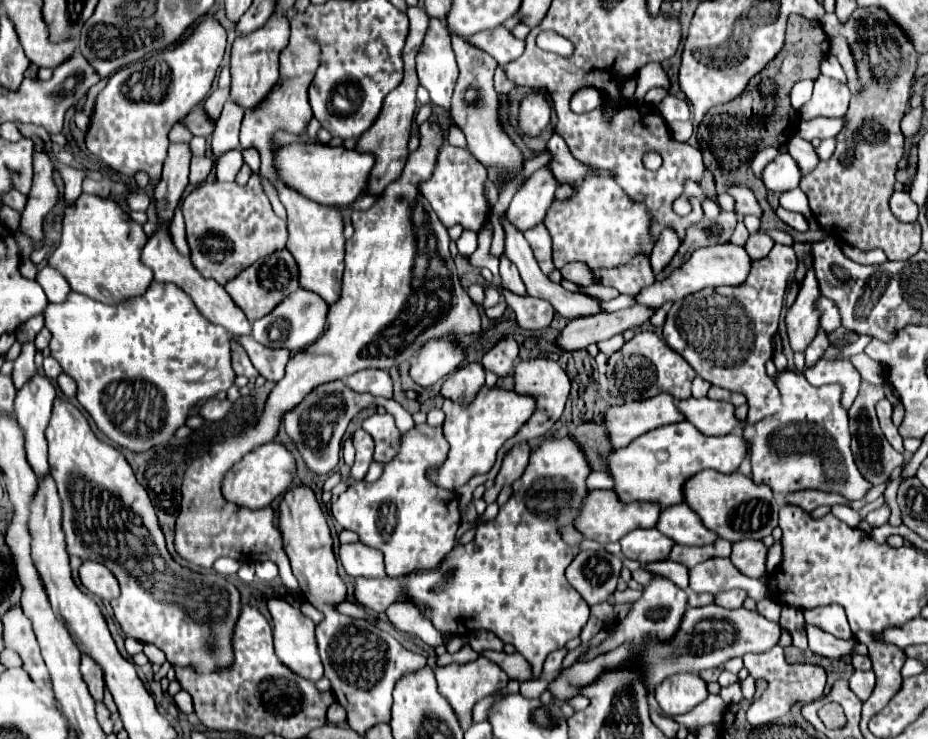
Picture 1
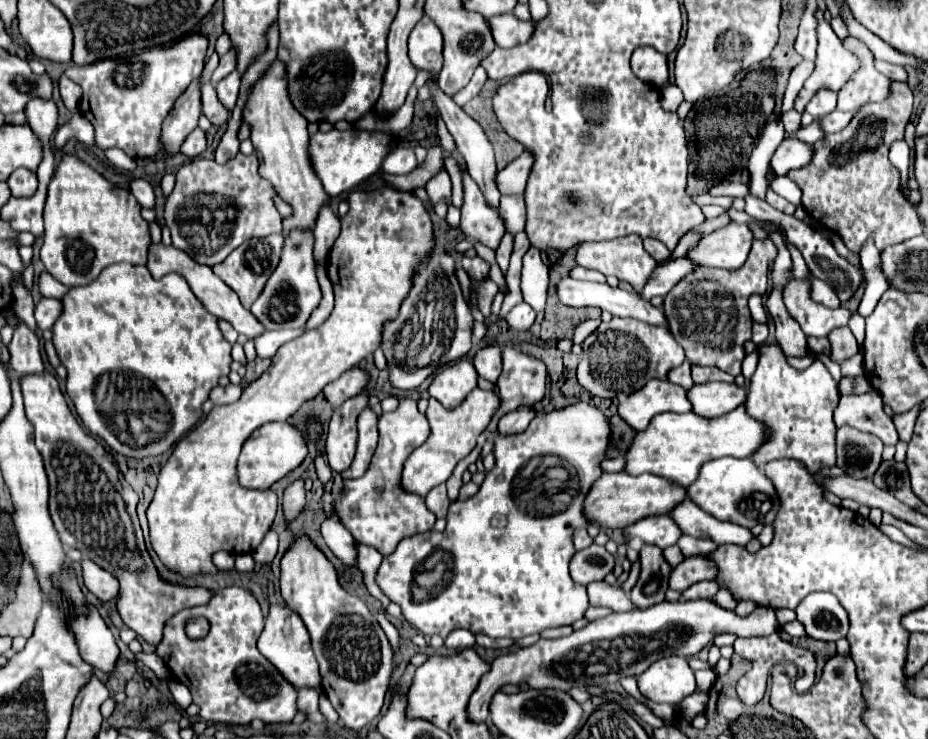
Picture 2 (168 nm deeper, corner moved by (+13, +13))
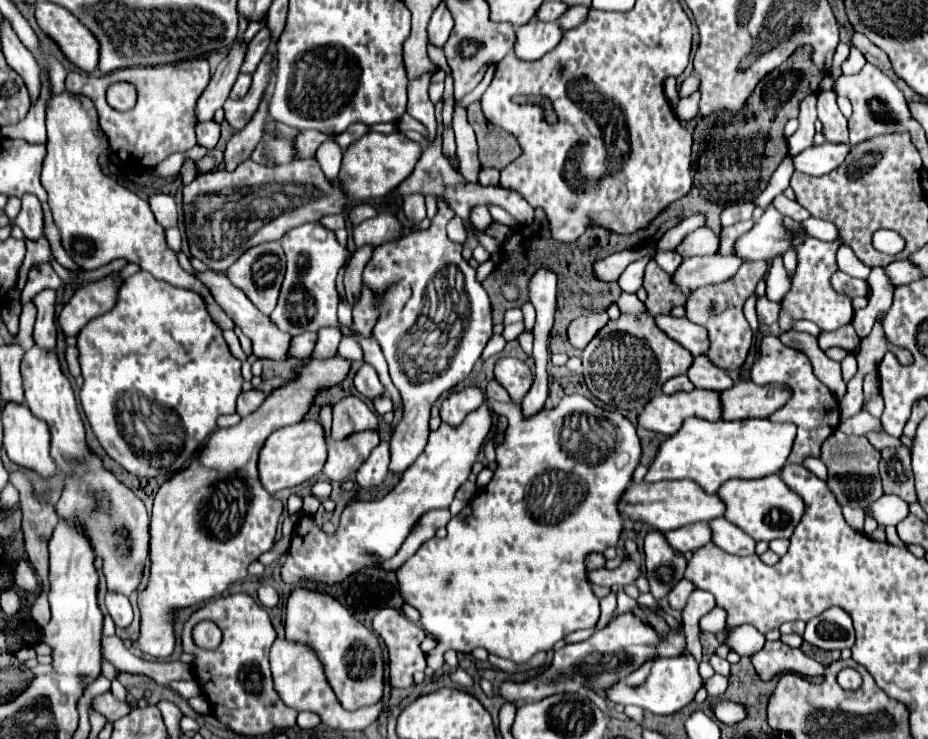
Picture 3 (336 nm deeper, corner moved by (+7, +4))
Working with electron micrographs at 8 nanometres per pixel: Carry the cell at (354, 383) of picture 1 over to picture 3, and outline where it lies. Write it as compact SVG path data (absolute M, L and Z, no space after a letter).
M345 397L333 405L333 427L331 439L341 441L361 431L377 431L379 421L377 415L359 399L359 397Z

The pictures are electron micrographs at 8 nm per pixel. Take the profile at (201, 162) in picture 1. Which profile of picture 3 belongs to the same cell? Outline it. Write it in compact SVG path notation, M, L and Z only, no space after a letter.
M213 119L197 125L197 143L199 145L205 145L205 147L213 149L219 141L219 135L221 135L221 123L217 123Z

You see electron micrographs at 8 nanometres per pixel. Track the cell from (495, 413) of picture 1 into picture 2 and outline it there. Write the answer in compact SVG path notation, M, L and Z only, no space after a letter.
M475 388L463 400L463 404L459 404L453 410L447 410L447 408L439 406L439 402L435 398L429 398L427 418L429 418L429 426L431 426L431 436L427 438L427 442L423 446L415 448L411 452L411 456L405 460L403 488L407 492L427 496L427 492L433 486L445 482L451 476L457 462L463 460L475 448L477 436L487 428L493 414L497 412L497 406L501 406L501 398L497 396L497 392L495 390L481 390L481 388Z

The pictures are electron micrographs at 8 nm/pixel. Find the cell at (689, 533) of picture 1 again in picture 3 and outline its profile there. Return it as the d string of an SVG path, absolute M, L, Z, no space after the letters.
M719 517L715 521L709 521L713 531L713 543L725 549L731 555L753 555L755 553L755 539L747 533L743 533L737 525L727 521L725 517Z

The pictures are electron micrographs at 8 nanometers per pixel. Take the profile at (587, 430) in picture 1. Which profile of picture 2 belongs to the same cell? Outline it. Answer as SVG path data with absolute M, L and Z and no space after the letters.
M611 416L609 424L611 424L613 432L611 432L611 438L609 438L607 458L617 458L617 456L623 456L625 450L629 448L627 444L631 444L631 438L633 438L635 430L631 430L619 416Z

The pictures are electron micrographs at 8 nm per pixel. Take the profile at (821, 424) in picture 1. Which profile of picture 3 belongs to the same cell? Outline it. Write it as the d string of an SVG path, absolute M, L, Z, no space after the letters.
M765 335L759 341L759 351L755 357L755 363L749 373L751 381L757 385L765 383L781 383L793 389L791 399L777 409L769 419L771 421L783 421L783 423L795 423L797 425L797 439L793 445L793 451L789 455L789 463L801 463L805 457L819 457L821 443L837 429L839 425L839 401L835 395L813 375L811 361L797 349L785 347L777 337Z

